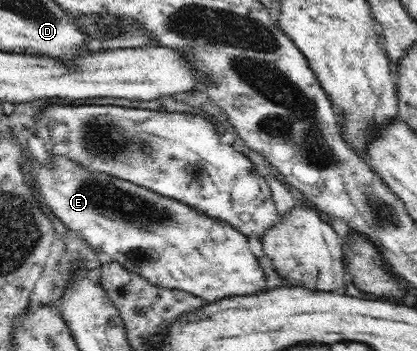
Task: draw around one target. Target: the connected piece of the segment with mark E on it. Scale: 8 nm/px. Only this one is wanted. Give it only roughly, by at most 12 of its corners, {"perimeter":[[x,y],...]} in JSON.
{"perimeter":[[62,155],[33,176],[94,251],[206,303],[261,293],[248,237]]}

